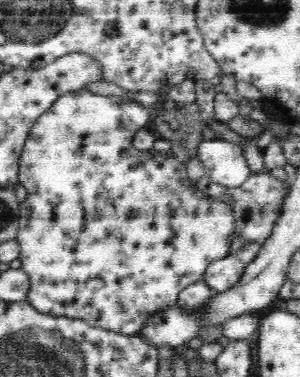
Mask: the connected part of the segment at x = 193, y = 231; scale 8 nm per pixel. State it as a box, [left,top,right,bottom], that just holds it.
[16,89,240,336]

